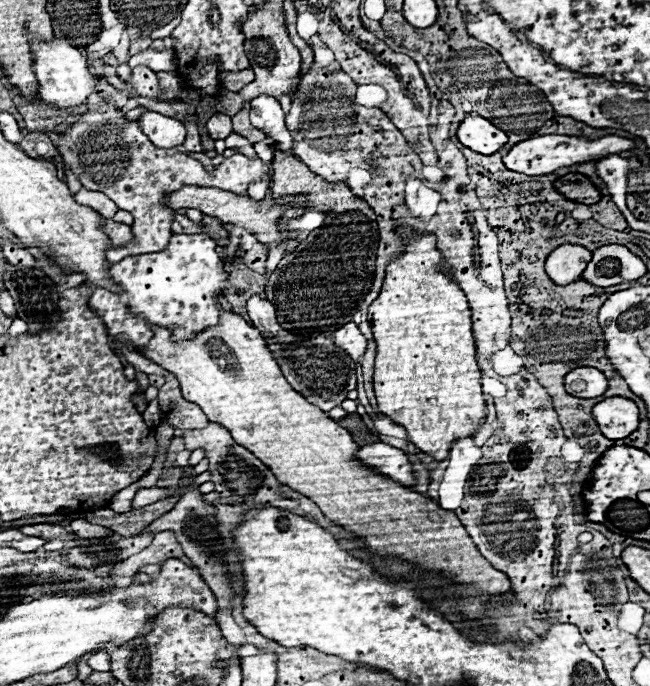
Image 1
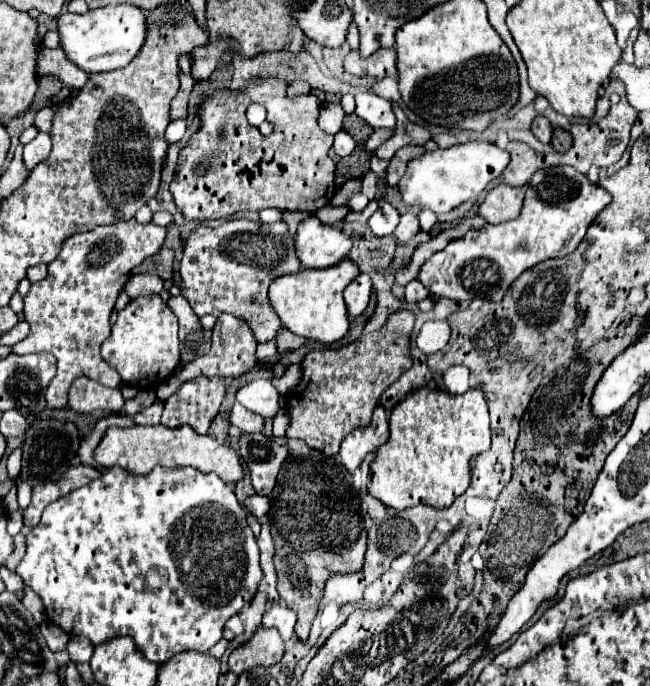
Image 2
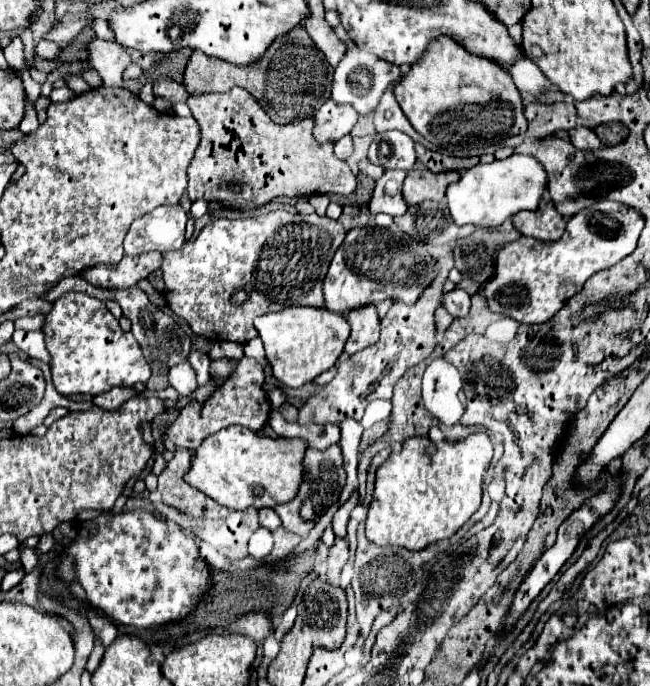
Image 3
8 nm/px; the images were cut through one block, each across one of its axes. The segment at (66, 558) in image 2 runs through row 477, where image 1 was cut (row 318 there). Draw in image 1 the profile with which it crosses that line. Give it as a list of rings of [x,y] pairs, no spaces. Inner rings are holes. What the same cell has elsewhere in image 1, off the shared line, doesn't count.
[[[174,234],[170,238],[168,248],[162,252],[126,256],[124,260],[112,264],[110,268],[114,282],[120,284],[124,292],[114,294],[104,288],[94,288],[88,306],[98,318],[102,318],[102,322],[108,328],[108,334],[112,336],[112,342],[124,342],[130,350],[138,350],[134,346],[142,348],[148,344],[148,340],[152,338],[150,326],[170,328],[174,340],[192,338],[196,332],[204,330],[206,326],[218,324],[218,294],[224,288],[228,288],[228,272],[224,270],[224,264],[214,248],[216,248],[216,240],[212,240],[206,234]]]

